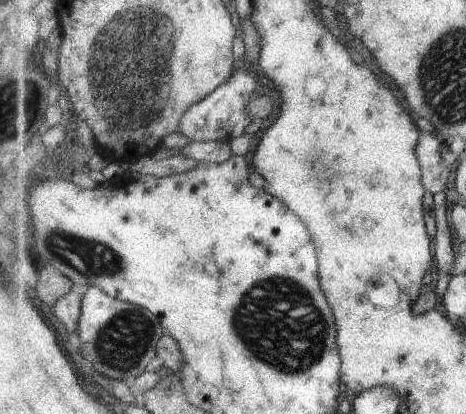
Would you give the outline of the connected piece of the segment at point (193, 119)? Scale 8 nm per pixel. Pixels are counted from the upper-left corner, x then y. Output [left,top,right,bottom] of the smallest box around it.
[180,65,266,143]

